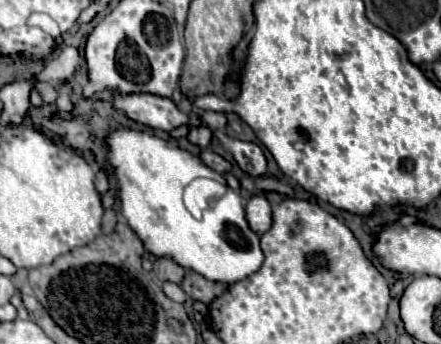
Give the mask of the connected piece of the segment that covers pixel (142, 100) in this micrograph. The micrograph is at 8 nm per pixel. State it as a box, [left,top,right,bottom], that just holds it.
[115,94,191,132]

